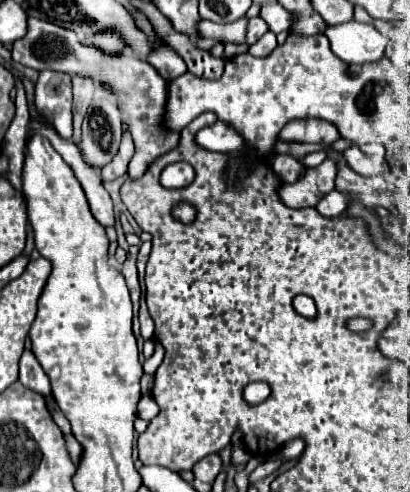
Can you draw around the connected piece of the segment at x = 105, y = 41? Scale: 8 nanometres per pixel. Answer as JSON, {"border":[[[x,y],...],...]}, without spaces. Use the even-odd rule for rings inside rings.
{"border":[[[99,32],[99,36],[85,36],[83,44],[91,44],[107,54],[121,54],[123,44],[119,44],[119,36],[111,36],[111,32]]]}

